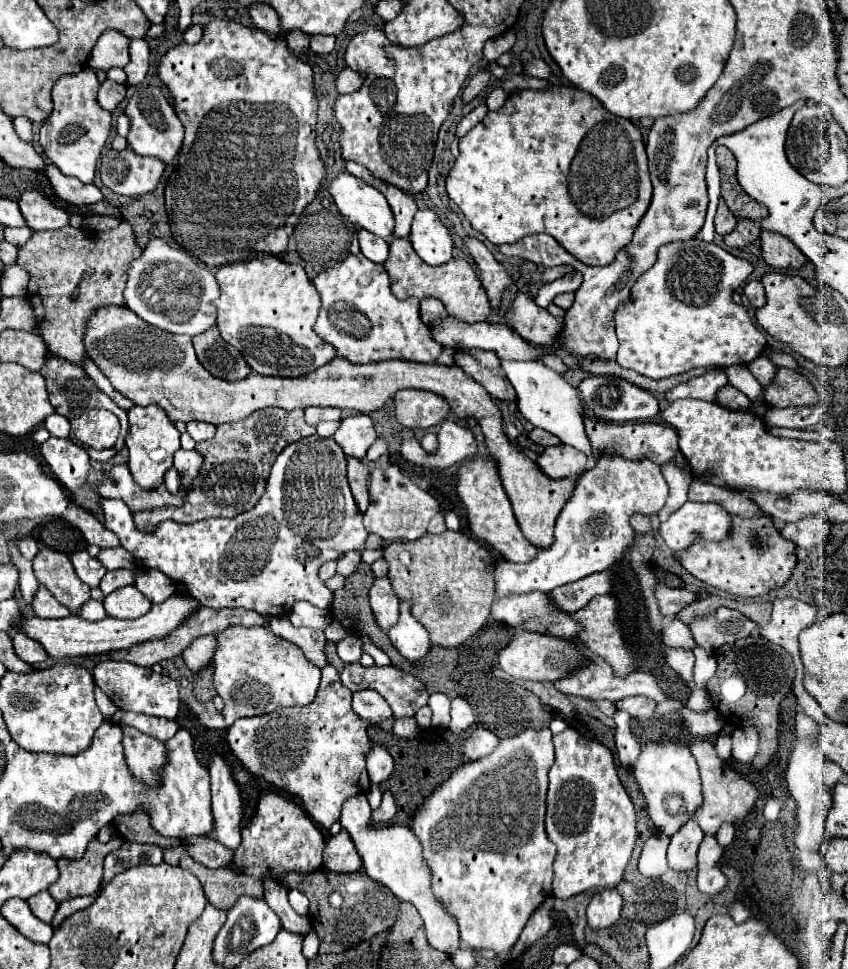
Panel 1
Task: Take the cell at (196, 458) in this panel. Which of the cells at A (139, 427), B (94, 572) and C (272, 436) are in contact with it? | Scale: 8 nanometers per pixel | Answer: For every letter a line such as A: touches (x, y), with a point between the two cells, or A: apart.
A: touches (173, 456)
B: apart
C: touches (199, 471)

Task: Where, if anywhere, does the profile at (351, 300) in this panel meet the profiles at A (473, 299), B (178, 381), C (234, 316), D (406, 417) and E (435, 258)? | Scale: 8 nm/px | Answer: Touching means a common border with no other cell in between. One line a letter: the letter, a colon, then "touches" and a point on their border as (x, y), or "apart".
A: touches (390, 287)
B: touches (393, 359)
C: touches (316, 320)
D: apart
E: apart

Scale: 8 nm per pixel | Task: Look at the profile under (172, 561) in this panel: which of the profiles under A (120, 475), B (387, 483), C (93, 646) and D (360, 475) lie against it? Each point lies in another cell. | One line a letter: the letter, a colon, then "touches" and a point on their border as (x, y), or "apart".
A: touches (121, 500)
B: touches (363, 522)
C: touches (195, 597)
D: touches (350, 486)

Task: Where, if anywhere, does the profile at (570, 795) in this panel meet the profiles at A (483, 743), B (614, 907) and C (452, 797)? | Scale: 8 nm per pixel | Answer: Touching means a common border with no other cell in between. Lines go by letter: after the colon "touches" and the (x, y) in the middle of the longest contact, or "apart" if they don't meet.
A: apart
B: touches (605, 888)
C: touches (545, 817)

